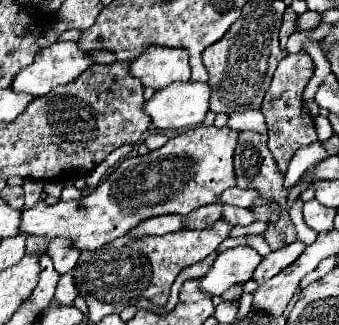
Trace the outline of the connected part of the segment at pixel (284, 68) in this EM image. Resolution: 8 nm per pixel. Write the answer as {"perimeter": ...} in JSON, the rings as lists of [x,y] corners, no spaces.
{"perimeter":[[[288,54],[276,68],[272,84],[262,102],[262,112],[268,124],[268,148],[282,174],[288,172],[288,164],[296,150],[318,140],[314,120],[302,104],[302,92],[312,76],[312,58],[308,54]]]}

